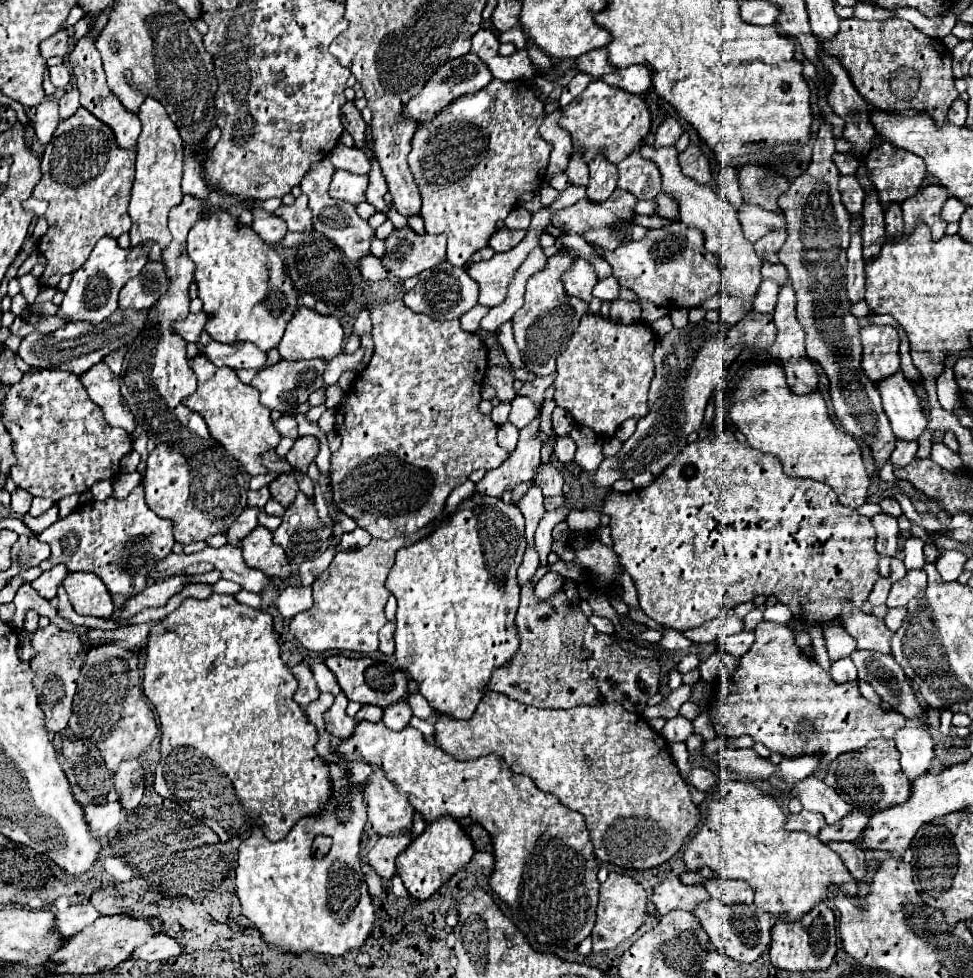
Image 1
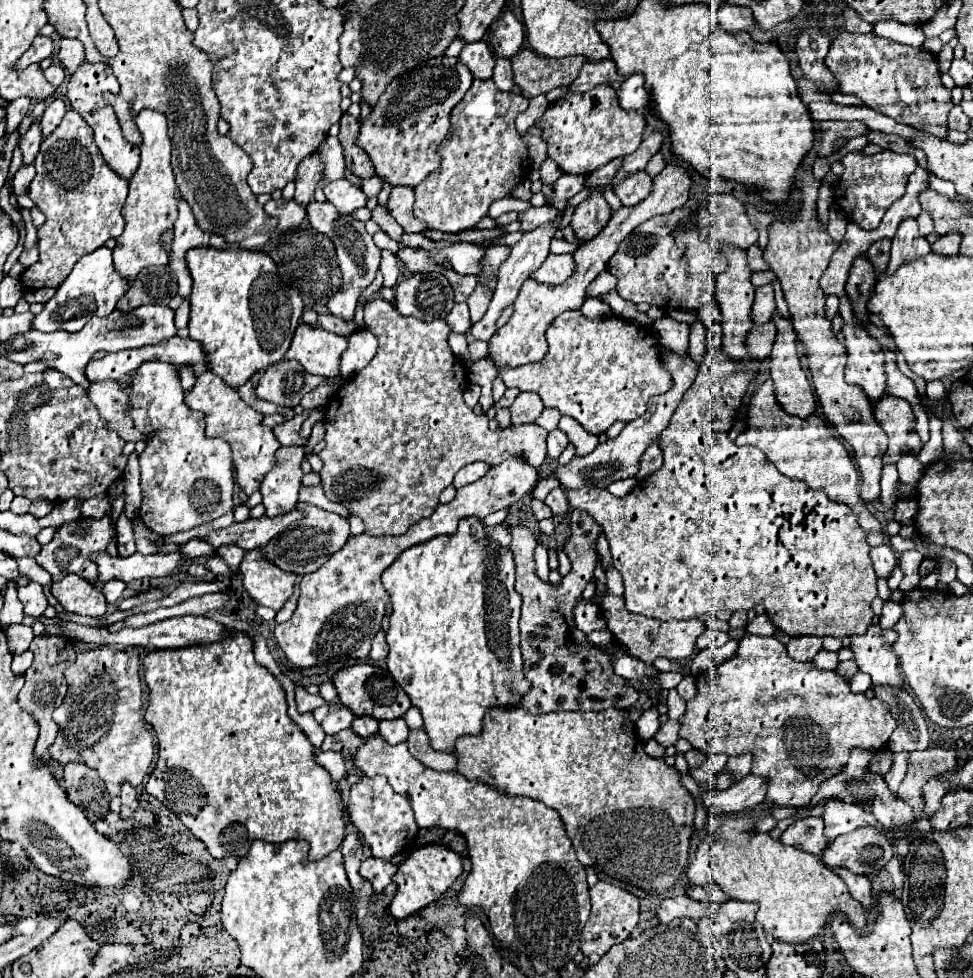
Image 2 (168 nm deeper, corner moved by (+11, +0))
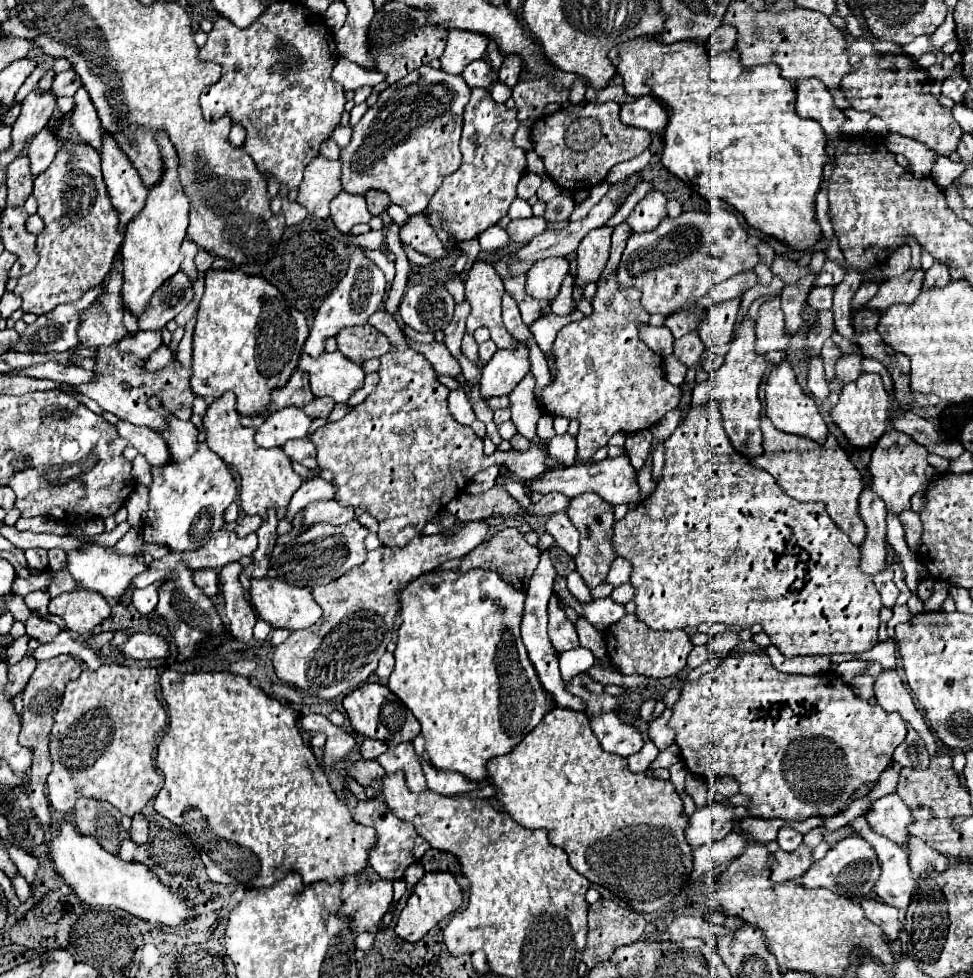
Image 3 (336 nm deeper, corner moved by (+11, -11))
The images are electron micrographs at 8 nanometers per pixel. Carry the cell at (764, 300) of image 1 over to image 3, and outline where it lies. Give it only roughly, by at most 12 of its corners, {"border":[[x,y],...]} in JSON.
{"border":[[780,298],[766,300],[756,320],[756,352],[788,350]]}

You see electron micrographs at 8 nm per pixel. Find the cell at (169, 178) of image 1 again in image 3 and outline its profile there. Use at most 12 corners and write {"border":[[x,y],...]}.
{"border":[[154,132],[162,178],[122,242],[126,308],[138,316],[180,270],[188,198],[178,156]]}

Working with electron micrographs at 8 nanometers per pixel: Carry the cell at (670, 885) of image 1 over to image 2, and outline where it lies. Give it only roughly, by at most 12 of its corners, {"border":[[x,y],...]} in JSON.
{"border":[[688,895],[664,899],[660,923],[680,917],[704,919],[718,913],[716,903],[694,901]]}

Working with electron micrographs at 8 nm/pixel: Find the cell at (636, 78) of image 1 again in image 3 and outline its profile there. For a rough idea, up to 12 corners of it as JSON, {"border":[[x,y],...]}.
{"border":[[652,96],[622,104],[620,122],[660,134],[668,114]]}

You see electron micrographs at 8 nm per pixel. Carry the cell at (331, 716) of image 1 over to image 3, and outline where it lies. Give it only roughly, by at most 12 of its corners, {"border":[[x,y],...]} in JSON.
{"border":[[376,760],[348,762],[346,770],[362,786],[384,776]]}

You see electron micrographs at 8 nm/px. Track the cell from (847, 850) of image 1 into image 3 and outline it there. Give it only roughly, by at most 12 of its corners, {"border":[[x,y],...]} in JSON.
{"border":[[862,898],[860,906],[880,930],[896,940],[904,928],[900,912],[880,900]]}

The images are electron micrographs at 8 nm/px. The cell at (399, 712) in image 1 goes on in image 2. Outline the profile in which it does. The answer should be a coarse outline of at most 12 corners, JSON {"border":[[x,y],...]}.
{"border":[[404,719],[380,723],[380,737],[388,745],[408,739]]}

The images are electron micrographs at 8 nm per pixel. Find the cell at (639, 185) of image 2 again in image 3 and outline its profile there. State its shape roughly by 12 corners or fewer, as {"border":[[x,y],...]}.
{"border":[[648,192],[626,224],[648,232],[666,216],[666,196]]}

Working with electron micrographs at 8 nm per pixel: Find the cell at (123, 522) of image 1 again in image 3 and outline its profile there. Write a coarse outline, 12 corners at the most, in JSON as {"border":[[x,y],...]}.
{"border":[[66,566],[48,570],[52,582],[48,586],[52,598],[80,588],[68,574]]}

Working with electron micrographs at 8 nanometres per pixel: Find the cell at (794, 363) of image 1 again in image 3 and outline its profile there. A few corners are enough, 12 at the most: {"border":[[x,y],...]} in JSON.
{"border":[[790,362],[766,382],[766,414],[778,430],[826,440],[814,396]]}

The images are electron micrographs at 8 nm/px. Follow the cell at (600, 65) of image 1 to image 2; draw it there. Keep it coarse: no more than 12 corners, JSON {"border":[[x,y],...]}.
{"border":[[612,59],[586,61],[568,91],[586,93],[602,83],[624,81]]}

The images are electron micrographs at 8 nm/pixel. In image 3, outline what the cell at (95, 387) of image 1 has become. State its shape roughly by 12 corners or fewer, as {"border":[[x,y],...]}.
{"border":[[120,420],[120,438],[152,466],[170,460],[164,438],[146,426]]}

